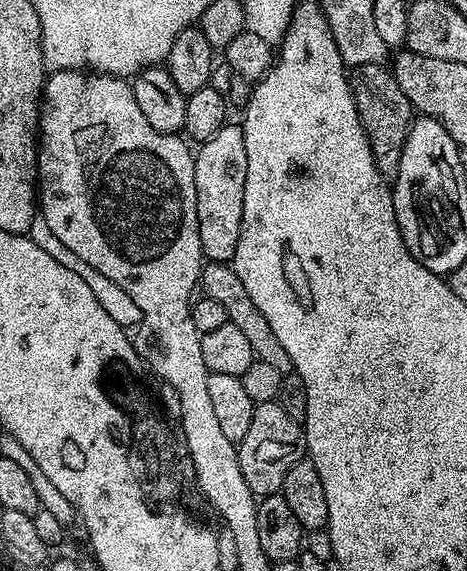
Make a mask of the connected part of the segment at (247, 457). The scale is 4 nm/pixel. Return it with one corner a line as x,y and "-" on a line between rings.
268,400
254,407
251,414
251,427
241,439
237,450
239,470
243,472
243,478
249,489
253,491
254,497
278,495
283,486
283,478
287,478
287,470
291,470
291,466
295,466
295,462
302,460
305,455
305,434
302,425
295,418
291,418
291,414
287,414
287,410
283,410
281,404
278,404
276,400

